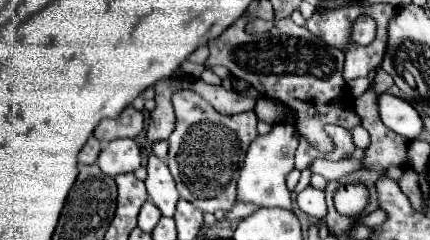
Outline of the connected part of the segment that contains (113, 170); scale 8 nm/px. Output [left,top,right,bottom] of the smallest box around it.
[98,139,140,175]

